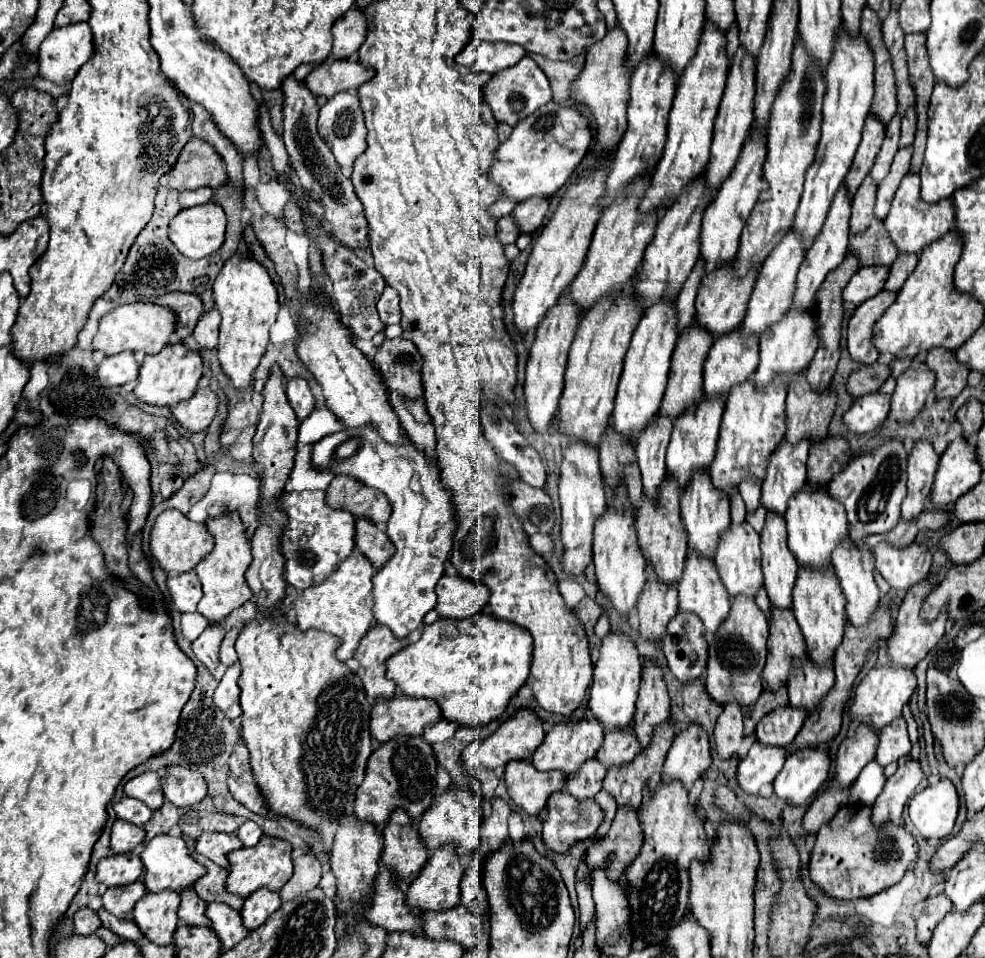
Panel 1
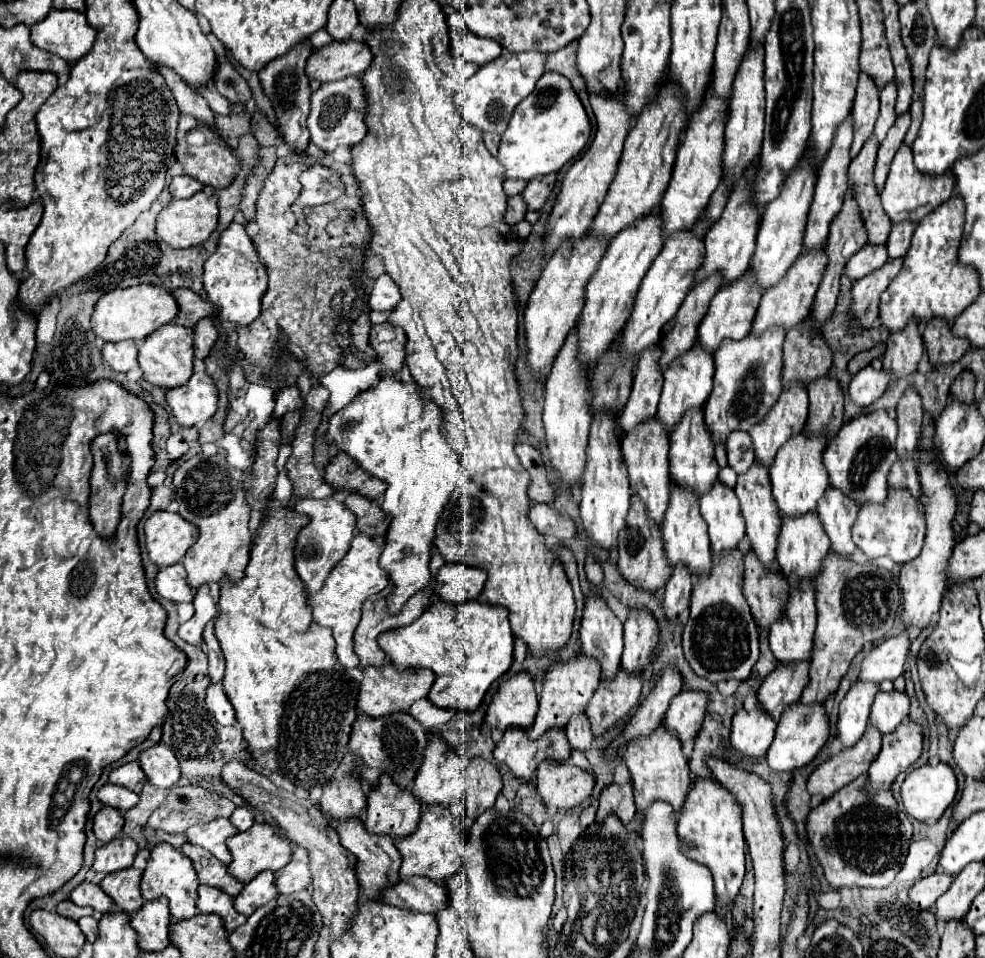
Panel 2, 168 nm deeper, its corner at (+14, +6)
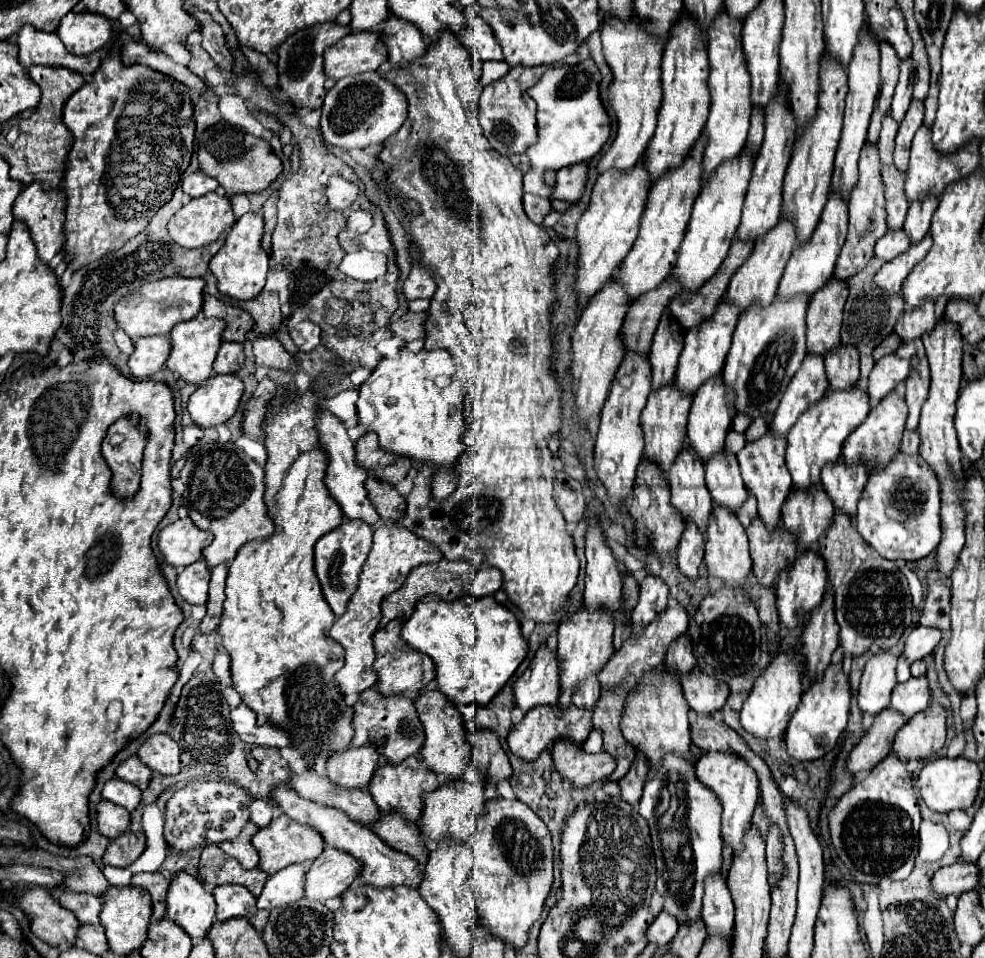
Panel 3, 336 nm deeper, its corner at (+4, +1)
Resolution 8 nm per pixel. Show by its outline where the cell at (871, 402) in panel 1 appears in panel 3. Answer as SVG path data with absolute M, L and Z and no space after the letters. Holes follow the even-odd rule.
M896 354L882 356L876 364L874 370L870 372L870 382L868 382L868 394L872 402L880 402L890 390L894 390L906 376L910 374L910 360L898 358Z

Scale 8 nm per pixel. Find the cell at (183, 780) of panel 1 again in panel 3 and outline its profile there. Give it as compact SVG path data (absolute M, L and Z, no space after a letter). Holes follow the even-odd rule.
M152 734L144 740L138 750L140 760L166 776L174 776L180 772L180 758L178 758L178 744L172 742L168 734Z

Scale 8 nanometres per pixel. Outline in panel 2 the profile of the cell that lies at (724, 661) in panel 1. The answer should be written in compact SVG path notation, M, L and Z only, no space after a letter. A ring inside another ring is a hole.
M734 551L730 557L714 559L710 577L696 581L692 589L690 615L682 635L684 655L694 673L714 685L730 679L746 681L758 661L758 627L742 595L742 579L742 555L740 551Z

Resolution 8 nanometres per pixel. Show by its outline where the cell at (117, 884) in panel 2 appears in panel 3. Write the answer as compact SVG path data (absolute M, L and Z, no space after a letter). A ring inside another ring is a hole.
M154 872L154 874L136 874L132 878L134 886L140 886L144 890L148 890L152 894L152 902L154 902L154 920L162 920L166 916L166 906L164 906L164 898L168 892L168 882L172 882L170 874L162 874L162 872Z

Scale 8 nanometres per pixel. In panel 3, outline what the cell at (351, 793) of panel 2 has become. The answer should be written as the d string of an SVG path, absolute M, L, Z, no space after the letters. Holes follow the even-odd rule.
M348 746L328 756L328 778L344 788L366 788L378 766L380 754L374 746Z

